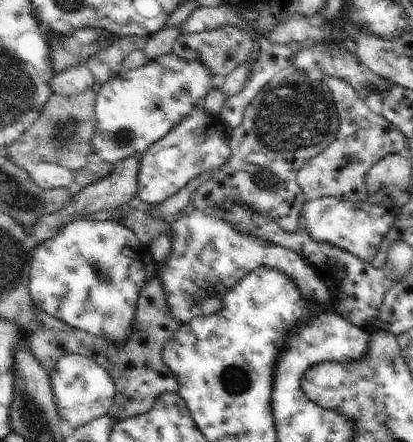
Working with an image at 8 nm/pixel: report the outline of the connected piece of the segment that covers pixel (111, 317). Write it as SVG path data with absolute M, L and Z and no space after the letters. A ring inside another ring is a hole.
M75 220L69 225L66 225L59 231L55 237L50 240L40 243L34 250L32 250L28 257L28 262L31 265L31 271L29 272L29 293L38 310L44 311L48 316L62 321L71 327L78 330L86 331L90 334L104 335L108 337L112 342L122 344L129 337L131 326L134 320L135 310L137 307L138 297L142 289L158 275L158 269L154 264L153 258L149 247L142 244L134 232L126 227L120 221L83 221Z

